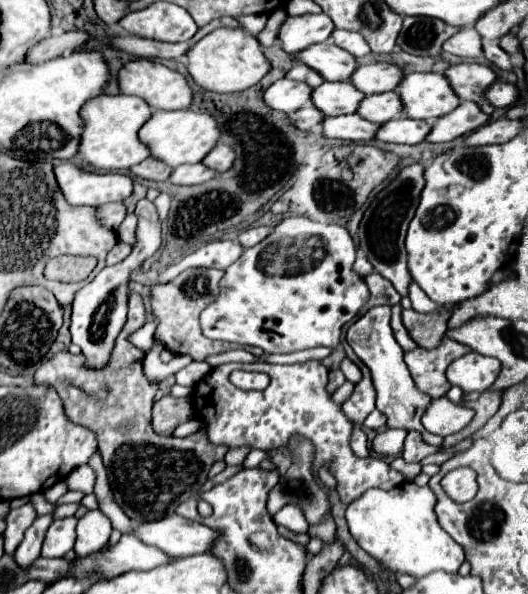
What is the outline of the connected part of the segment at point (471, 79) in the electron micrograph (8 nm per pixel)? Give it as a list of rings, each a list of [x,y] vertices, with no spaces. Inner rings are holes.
[[[458,64],[450,66],[446,70],[446,78],[450,80],[452,88],[460,96],[460,100],[472,100],[480,104],[480,108],[486,114],[491,115],[494,112],[493,106],[488,106],[484,92],[486,88],[498,80],[498,72],[488,66],[488,64]]]

